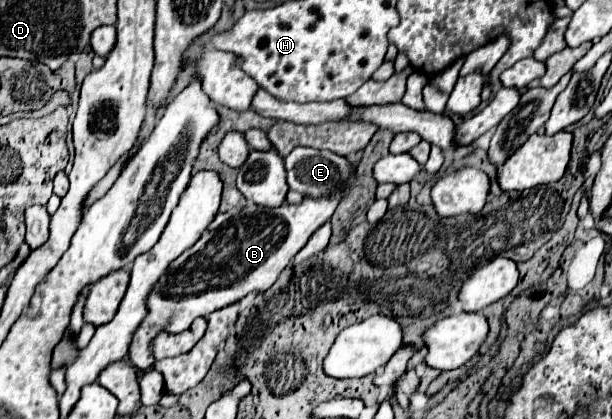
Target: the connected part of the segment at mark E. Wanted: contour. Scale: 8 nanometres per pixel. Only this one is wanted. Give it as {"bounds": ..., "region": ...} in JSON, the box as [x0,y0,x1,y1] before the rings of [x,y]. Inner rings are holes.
{"bounds":[286,146,356,198],"region":[[[308,146],[294,148],[286,158],[286,172],[288,172],[288,186],[290,190],[296,190],[310,198],[322,198],[336,192],[348,192],[348,182],[356,180],[356,168],[350,164],[350,160],[342,154],[330,152],[330,150],[316,150]]]}

